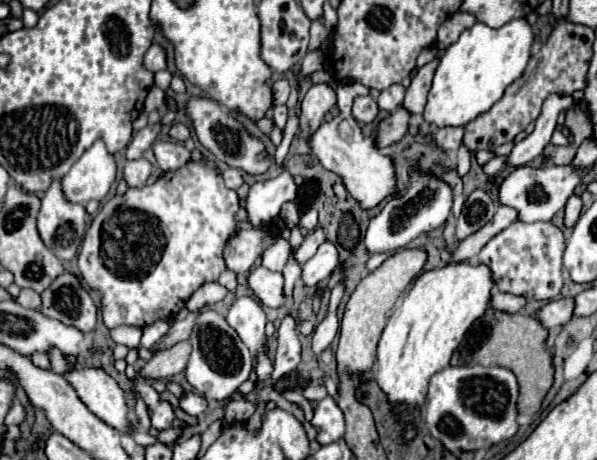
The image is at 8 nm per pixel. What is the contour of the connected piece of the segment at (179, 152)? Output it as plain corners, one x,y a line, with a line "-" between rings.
160,141
160,143
154,143
152,149
158,159
158,167
162,171
176,171
190,161
190,151
186,151
186,147
182,143

